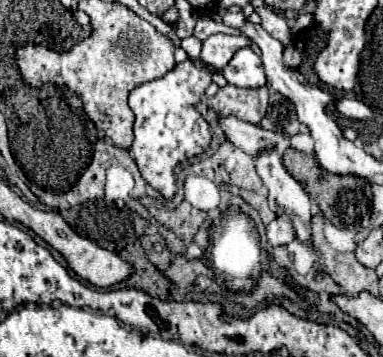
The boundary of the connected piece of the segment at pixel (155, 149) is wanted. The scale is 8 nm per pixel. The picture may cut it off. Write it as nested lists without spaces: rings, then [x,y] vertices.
[[[186,60],[176,64],[164,78],[144,82],[130,92],[130,108],[136,116],[134,122],[134,144],[130,152],[138,164],[142,178],[156,188],[166,200],[176,194],[176,168],[180,162],[202,156],[212,142],[210,124],[196,110],[204,90],[212,84],[212,76],[206,70],[196,68],[194,62]]]

